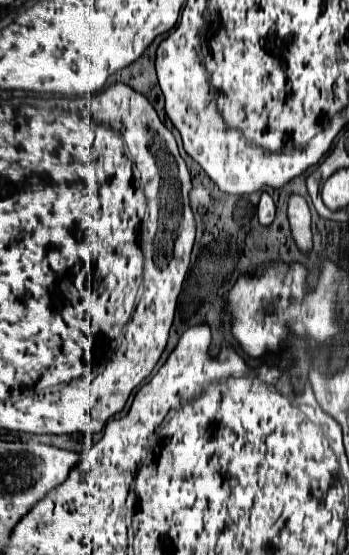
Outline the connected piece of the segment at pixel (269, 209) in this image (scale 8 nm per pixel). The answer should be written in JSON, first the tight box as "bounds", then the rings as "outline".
{"bounds":[257,191,275,225],"outline":[[[267,191],[261,193],[261,201],[259,201],[259,207],[257,207],[257,215],[259,215],[259,223],[261,225],[271,225],[273,217],[275,217],[275,203],[269,197]]]}

